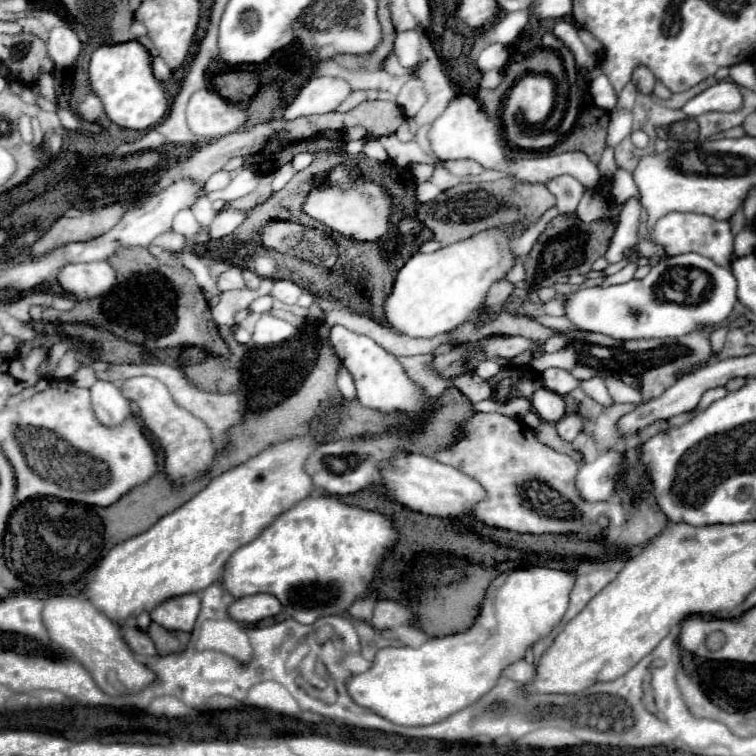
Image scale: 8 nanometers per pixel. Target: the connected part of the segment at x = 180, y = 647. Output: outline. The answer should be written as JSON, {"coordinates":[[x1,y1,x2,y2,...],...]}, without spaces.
{"coordinates":[[156,622,150,624,148,636,152,638,152,642,156,644,156,648,158,648,158,652,162,656,180,654,180,652,184,652,188,648,188,642,190,642,188,632,170,632,170,630,164,630,162,626,158,626]]}

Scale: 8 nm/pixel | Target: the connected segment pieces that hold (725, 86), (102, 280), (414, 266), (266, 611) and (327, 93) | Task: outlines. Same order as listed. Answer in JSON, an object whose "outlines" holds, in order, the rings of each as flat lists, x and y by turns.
{"outlines":[[[716,82,682,108,690,118,696,118,704,112,738,112,742,108,742,94,734,82]],[[104,260,90,264,68,264,60,272,58,282,64,292,74,294,76,300,92,300,110,292,110,286,114,286,114,268]],[[498,228,480,232,432,254,414,254,400,268,390,294,386,294,386,326,408,338,434,338,464,324,484,302,490,284,504,278,512,268,514,256,508,252,508,240,512,236,516,234]],[[254,594,254,596,246,596,246,598,236,600,228,608,228,612,230,612,232,620,254,624,254,622,264,620,268,616,280,614,282,612,282,604,272,594]],[[310,78,294,102,286,108,284,118,294,120,298,116,332,112,348,94,350,86,340,78]]]}

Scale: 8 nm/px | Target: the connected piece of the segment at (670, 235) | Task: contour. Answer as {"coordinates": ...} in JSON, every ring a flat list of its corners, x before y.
{"coordinates":[[666,214,656,222,656,242,666,248,668,256,696,252,720,266,728,266,732,256,732,234,728,222,720,222,702,214]]}

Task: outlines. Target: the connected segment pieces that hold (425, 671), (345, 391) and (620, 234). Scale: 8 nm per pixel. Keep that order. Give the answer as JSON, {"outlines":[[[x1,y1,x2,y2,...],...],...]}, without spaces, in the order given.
{"outlines":[[[544,566,520,568,512,572,508,570,506,574,500,574,498,578,494,578,494,582,490,582,490,590,486,590,486,602,482,602,482,610,478,610,478,622,474,622,470,630,462,634,432,638,418,648,398,646,378,650,372,668,350,678,348,692,356,704,374,710,382,718,402,728,422,728,445,722,448,716,465,712,468,704,490,692,498,684,502,670,510,666,510,662,522,660,530,646,546,638,562,622,574,584,576,572,572,570,554,570]],[[342,366,338,376,336,376,336,382,338,382,338,390,340,394,346,398,346,400,356,400,356,388,354,388,354,380,350,378,350,372]],[[630,198,622,210,620,224,616,228,616,234,612,236,612,244,606,250,604,258,612,262,620,262,624,252,638,242,638,226,640,226,640,204,636,198]]]}

